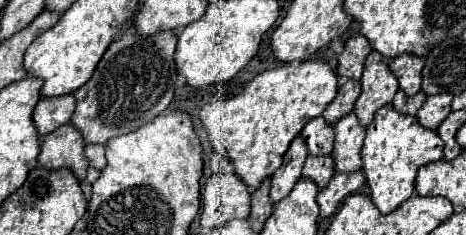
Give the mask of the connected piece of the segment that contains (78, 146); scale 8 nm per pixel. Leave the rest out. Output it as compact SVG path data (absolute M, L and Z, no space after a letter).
M68 122L58 130L46 134L42 138L42 152L38 156L38 162L50 170L66 166L76 174L78 180L84 180L88 162L84 156L84 138L80 130Z

